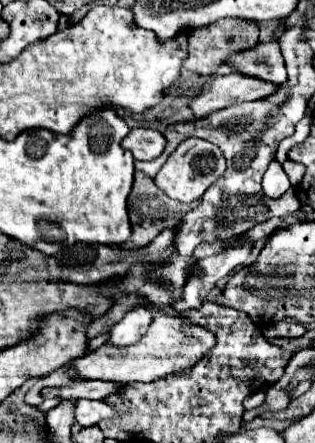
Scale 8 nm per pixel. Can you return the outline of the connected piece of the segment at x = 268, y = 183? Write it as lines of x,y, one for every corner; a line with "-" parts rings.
272,161
270,163
268,171
264,173
262,187
264,187
266,197
272,197
272,199
282,197
292,187
290,181
288,181
288,175
284,173
284,169
282,169
282,165
278,161

